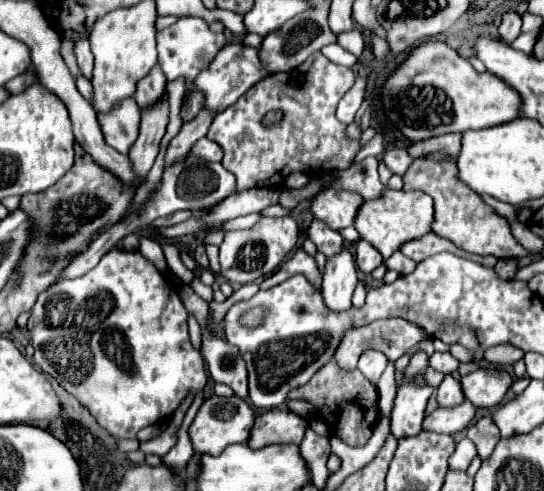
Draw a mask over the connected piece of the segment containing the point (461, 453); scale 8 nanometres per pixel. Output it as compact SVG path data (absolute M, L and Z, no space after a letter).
M464 437L464 439L460 439L456 443L456 449L448 459L448 463L450 463L448 469L450 471L466 471L474 457L476 457L476 447L474 447L474 443L470 439Z

